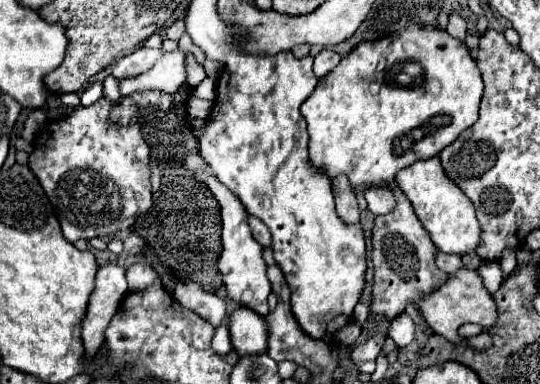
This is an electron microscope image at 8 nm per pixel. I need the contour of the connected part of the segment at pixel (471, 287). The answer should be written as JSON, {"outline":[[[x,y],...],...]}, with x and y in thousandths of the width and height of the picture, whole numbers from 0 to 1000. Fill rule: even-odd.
{"outline":[[[867,698],[848,703],[841,719],[830,724],[822,745],[815,745],[804,766],[793,766],[778,792],[778,813],[785,833],[796,844],[796,854],[807,870],[830,880],[833,891],[848,891],[844,859],[863,839],[889,844],[896,859],[902,859],[922,833],[922,802],[915,771],[900,755],[900,745],[893,745],[889,714]]]}

